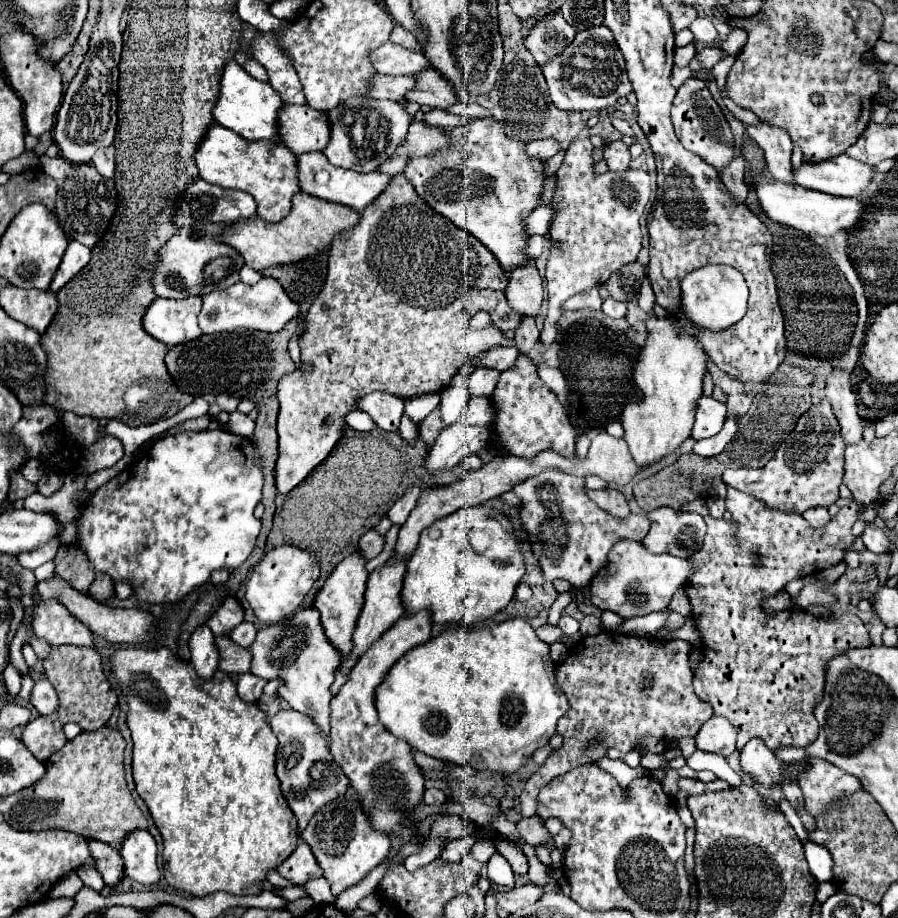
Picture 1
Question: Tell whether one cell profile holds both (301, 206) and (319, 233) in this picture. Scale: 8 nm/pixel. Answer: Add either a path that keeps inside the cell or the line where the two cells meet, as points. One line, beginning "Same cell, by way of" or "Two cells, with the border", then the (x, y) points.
Same cell, by way of (315, 220)

